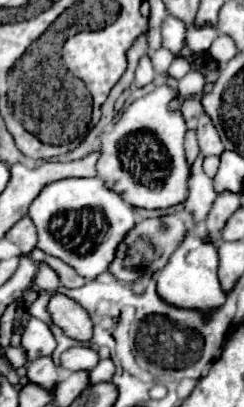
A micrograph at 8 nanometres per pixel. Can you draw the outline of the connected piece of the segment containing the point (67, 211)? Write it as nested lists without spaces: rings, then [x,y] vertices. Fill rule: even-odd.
[[[98,176],[96,178],[64,178],[58,182],[52,182],[50,186],[44,186],[42,192],[38,194],[38,198],[34,198],[34,202],[30,204],[28,216],[32,218],[32,222],[36,224],[36,230],[38,230],[38,248],[50,256],[64,260],[80,276],[84,276],[88,280],[92,280],[94,276],[108,270],[108,266],[114,258],[116,246],[120,244],[124,234],[138,222],[134,208],[118,192],[110,190]]]

